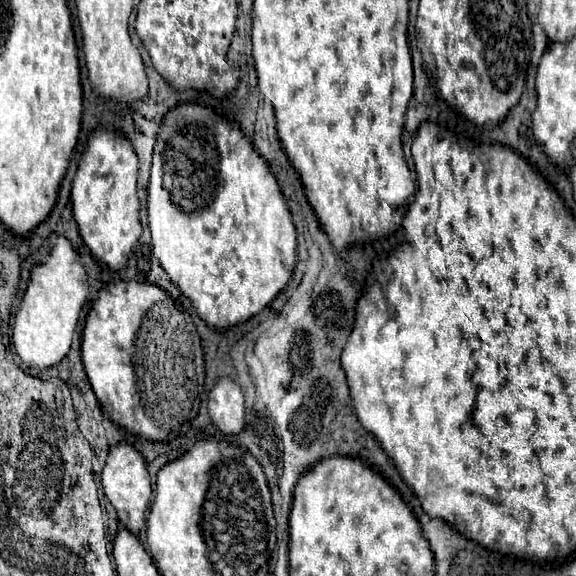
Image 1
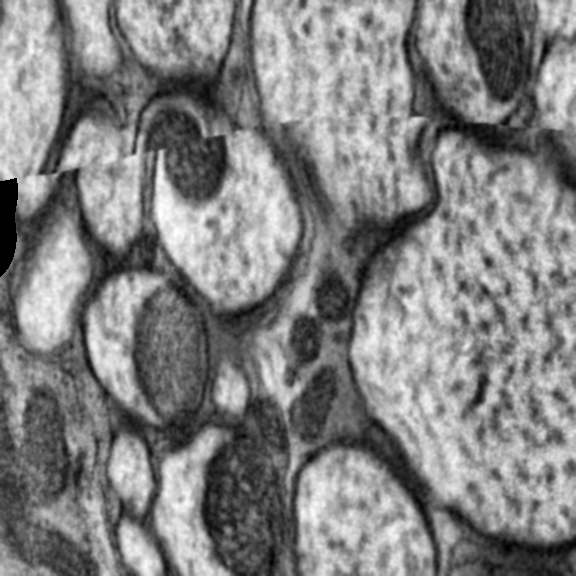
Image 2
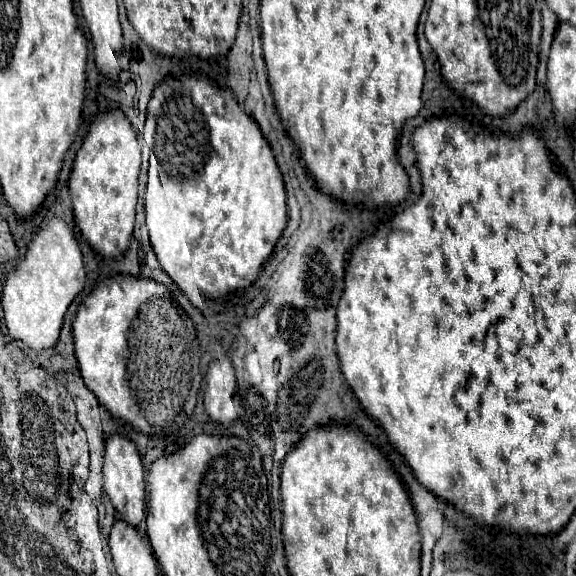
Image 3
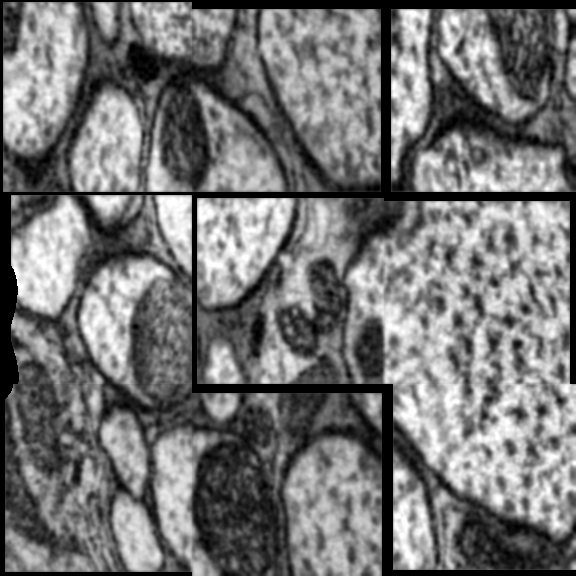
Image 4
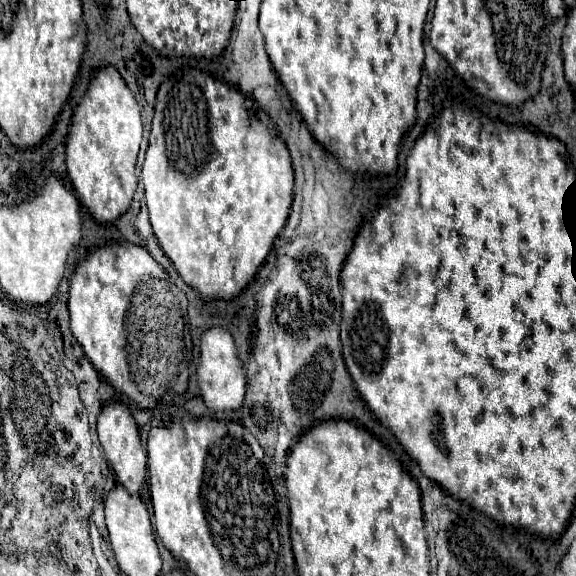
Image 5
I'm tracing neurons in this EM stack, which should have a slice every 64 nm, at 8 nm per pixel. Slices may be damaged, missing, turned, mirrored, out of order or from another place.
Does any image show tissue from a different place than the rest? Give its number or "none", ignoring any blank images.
none

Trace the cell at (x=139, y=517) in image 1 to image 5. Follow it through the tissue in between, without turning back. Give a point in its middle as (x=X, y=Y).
(x=119, y=437)

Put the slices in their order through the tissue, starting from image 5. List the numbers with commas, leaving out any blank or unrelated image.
5, 4, 3, 2, 1

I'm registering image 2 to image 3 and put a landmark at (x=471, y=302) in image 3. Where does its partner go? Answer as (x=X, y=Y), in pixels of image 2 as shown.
(x=485, y=312)

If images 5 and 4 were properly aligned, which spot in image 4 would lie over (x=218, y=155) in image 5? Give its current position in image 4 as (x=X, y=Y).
(x=214, y=163)

